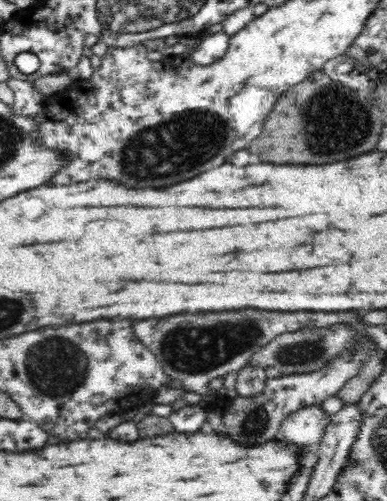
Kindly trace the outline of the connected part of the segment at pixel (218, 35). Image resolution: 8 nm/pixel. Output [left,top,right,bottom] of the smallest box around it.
[191,28,230,65]

